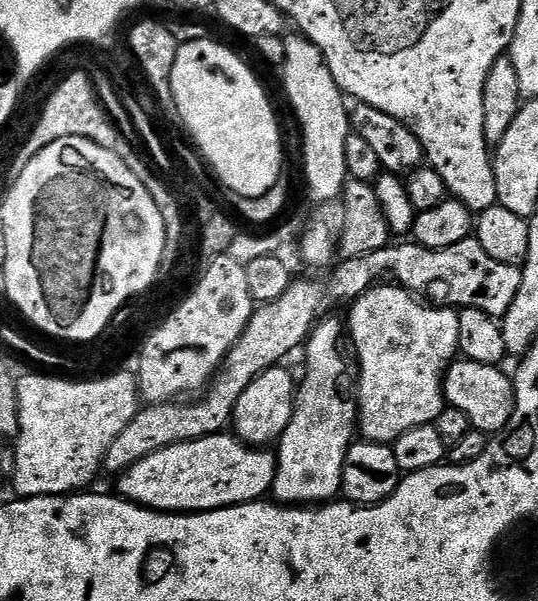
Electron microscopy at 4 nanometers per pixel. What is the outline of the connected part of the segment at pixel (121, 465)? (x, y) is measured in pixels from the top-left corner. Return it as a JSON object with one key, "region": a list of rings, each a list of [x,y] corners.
{"region":[[[473,235],[463,239],[463,243],[455,243],[455,247],[442,249],[428,249],[416,243],[390,243],[384,249],[371,251],[362,257],[338,260],[324,275],[309,275],[313,277],[305,277],[302,281],[301,278],[294,279],[279,299],[254,308],[243,335],[234,343],[216,377],[200,396],[188,403],[164,401],[162,405],[146,404],[138,409],[135,419],[131,419],[115,443],[107,447],[104,472],[112,475],[126,473],[131,466],[139,463],[139,459],[147,459],[147,455],[155,451],[222,432],[233,420],[239,395],[251,387],[256,377],[280,366],[288,353],[296,349],[298,352],[309,340],[314,325],[332,314],[336,305],[348,306],[362,293],[388,278],[385,277],[388,273],[393,273],[392,280],[401,288],[434,306],[478,309],[498,319],[504,317],[511,303],[515,303],[521,282],[518,266],[491,259]]]}

